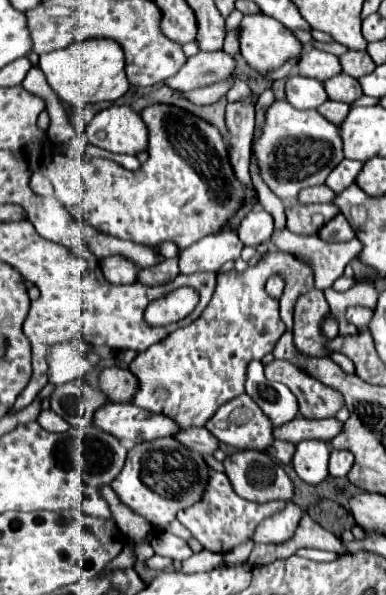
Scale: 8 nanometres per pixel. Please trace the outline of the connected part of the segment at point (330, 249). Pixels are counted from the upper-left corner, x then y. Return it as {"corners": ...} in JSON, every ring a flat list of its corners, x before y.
{"corners":[[274,230,270,242,288,254,298,256,314,268,314,286,318,290,330,288,342,274,346,264,360,252,360,242,356,238,348,242,324,242,316,238,298,238,284,230]]}

